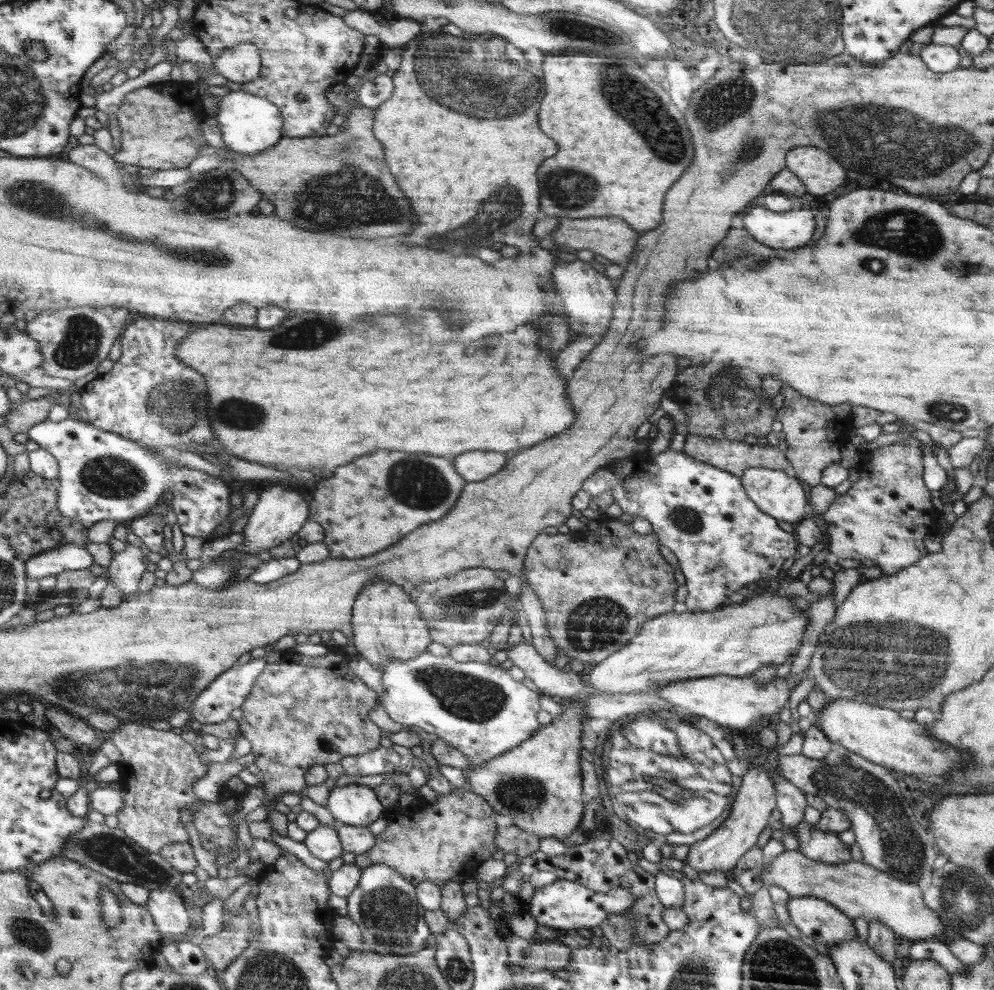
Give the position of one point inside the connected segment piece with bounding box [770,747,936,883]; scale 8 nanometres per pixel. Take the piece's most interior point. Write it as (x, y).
(864, 791)

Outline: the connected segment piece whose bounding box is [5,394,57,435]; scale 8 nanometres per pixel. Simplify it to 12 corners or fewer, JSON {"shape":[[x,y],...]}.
{"shape":[[53,397],[25,399],[7,416],[13,434],[44,422],[56,404]]}

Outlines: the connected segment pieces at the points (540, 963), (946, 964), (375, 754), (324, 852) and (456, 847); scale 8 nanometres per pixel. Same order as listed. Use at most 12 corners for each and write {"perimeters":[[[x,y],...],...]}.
{"perimeters":[[[558,940],[531,943],[522,970],[556,971],[571,949]],[[938,939],[913,941],[910,961],[934,960],[950,974],[969,969]],[[386,742],[339,760],[346,776],[393,772],[400,756]],[[320,825],[303,843],[312,856],[330,861],[343,848],[334,826]],[[459,787],[388,821],[364,870],[444,882],[498,850],[492,805]]]}

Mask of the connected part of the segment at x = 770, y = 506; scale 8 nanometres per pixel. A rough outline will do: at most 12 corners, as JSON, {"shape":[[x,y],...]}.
{"shape":[[779,469],[743,473],[747,495],[776,520],[806,512],[800,482]]}

